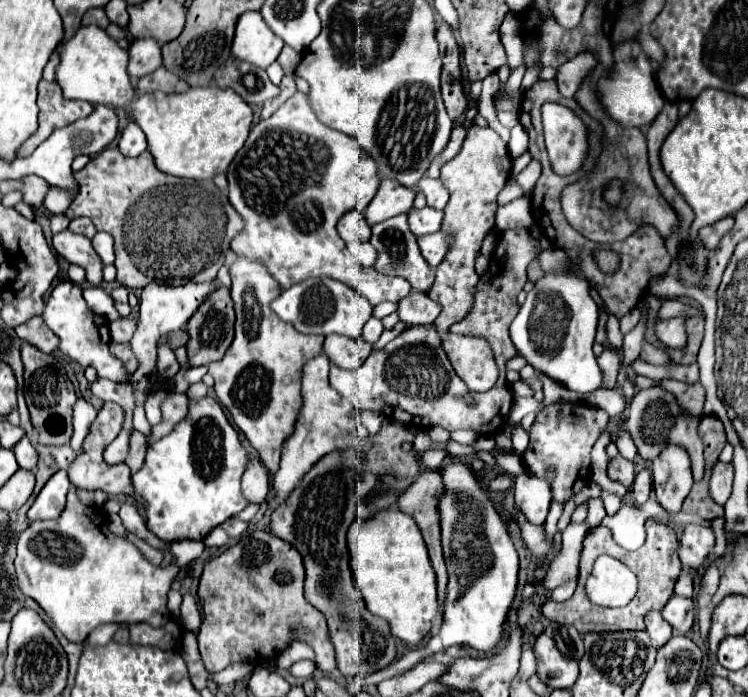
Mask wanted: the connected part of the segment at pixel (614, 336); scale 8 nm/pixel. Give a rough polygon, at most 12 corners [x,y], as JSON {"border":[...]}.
{"border":[[608,314],[606,336],[612,348],[622,348],[618,318]]}

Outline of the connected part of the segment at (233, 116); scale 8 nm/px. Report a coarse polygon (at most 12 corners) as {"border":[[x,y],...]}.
{"border":[[98,26],[60,40],[64,98],[124,108],[166,174],[212,180],[244,146],[234,90],[140,96]]}

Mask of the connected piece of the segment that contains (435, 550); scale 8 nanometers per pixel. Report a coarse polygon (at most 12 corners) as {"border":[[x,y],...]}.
{"border":[[424,470],[398,498],[424,536],[438,582],[446,598],[446,566],[440,544],[436,496],[440,472]]}

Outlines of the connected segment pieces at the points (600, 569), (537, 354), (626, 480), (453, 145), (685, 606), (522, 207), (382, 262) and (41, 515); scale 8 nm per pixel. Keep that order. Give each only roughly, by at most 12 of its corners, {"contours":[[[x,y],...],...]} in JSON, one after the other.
{"contours":[[[602,555],[584,590],[594,604],[626,606],[636,576]],[[580,266],[544,274],[510,326],[518,354],[600,390],[598,304]],[[608,460],[608,478],[630,488],[636,476],[632,462]],[[454,126],[442,160],[452,160],[464,142],[466,128]],[[672,596],[662,618],[674,630],[690,630],[694,602]],[[522,196],[498,206],[496,228],[530,228],[530,202]],[[406,214],[374,226],[380,274],[428,292],[434,270],[422,258]],[[66,470],[54,474],[28,510],[30,520],[56,520],[70,488]]]}

